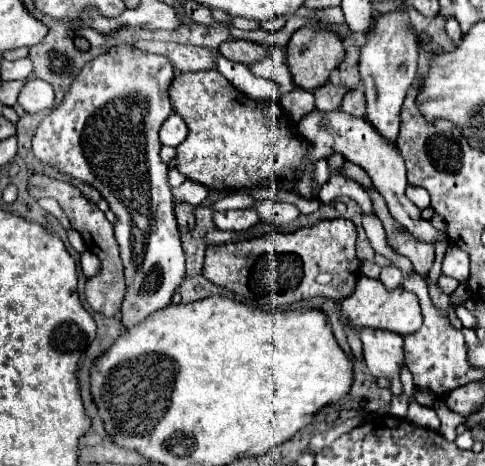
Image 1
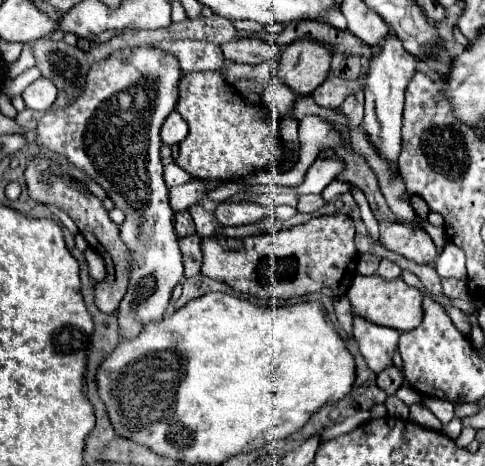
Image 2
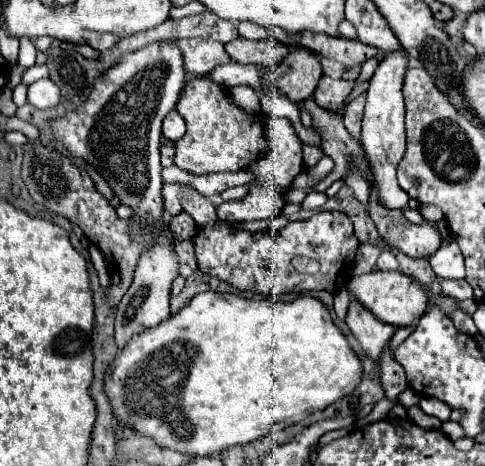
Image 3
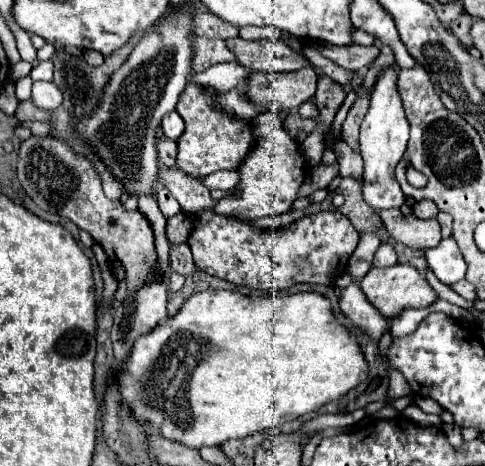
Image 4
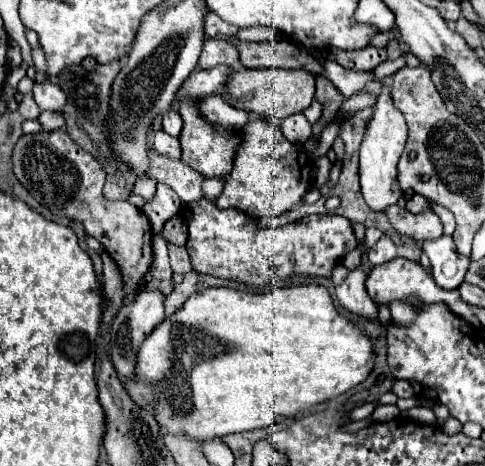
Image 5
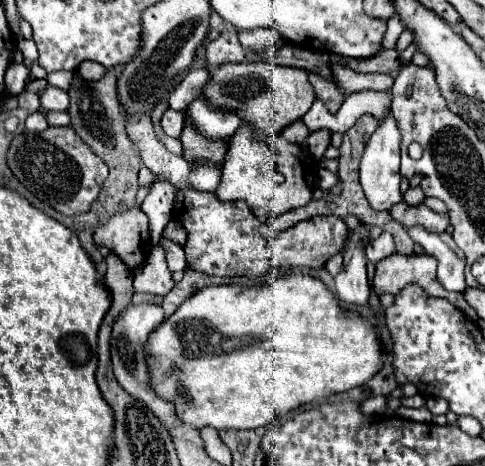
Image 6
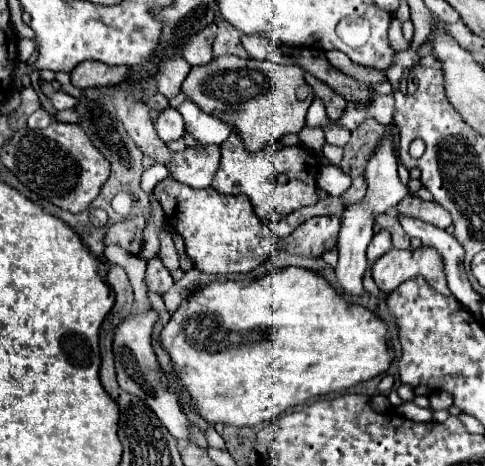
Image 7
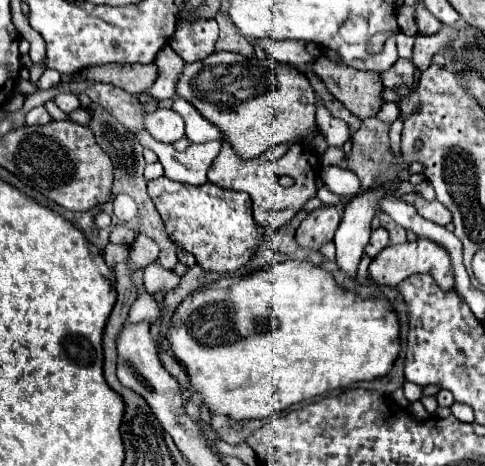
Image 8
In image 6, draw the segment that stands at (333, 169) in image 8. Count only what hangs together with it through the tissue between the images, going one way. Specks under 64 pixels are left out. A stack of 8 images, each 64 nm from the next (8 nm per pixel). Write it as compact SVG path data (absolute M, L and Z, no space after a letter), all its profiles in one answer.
M320 168L320 190L328 192L330 188L334 188L340 182L340 176L336 172L330 172L326 168Z

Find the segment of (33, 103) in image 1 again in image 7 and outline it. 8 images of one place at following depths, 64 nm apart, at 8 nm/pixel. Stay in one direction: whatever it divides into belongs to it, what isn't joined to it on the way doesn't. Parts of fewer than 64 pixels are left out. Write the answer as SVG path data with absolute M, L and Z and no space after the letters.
M62 90L60 92L52 92L48 98L50 98L50 102L54 104L56 110L70 110L70 108L76 106L76 98L66 94L66 92L62 92Z

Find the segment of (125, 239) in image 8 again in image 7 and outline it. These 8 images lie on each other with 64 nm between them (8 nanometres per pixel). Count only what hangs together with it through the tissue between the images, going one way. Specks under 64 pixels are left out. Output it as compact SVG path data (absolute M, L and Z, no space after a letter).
M134 216L124 220L122 224L112 224L106 232L104 242L106 244L118 244L122 246L126 252L130 254L138 254L140 252L140 244L142 244L142 230L144 230L146 222L142 216Z

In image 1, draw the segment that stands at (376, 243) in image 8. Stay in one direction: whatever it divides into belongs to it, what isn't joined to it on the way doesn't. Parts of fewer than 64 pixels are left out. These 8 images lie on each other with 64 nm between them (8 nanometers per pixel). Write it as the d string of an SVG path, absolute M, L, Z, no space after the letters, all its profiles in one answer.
M384 266L380 272L380 280L388 290L394 290L402 282L402 272L396 266Z

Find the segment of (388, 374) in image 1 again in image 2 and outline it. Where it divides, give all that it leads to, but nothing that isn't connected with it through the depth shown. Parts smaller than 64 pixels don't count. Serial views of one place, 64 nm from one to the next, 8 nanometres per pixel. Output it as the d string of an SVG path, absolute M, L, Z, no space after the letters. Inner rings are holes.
M354 316L352 334L360 346L364 360L376 374L392 364L392 352L398 346L400 332L396 332L394 328L370 324L368 320ZM404 384L404 386L396 392L396 396L398 396L404 404L408 404L408 406L418 404L418 402L422 400L422 396L418 396L418 394L416 394L416 390L412 390L408 384Z

